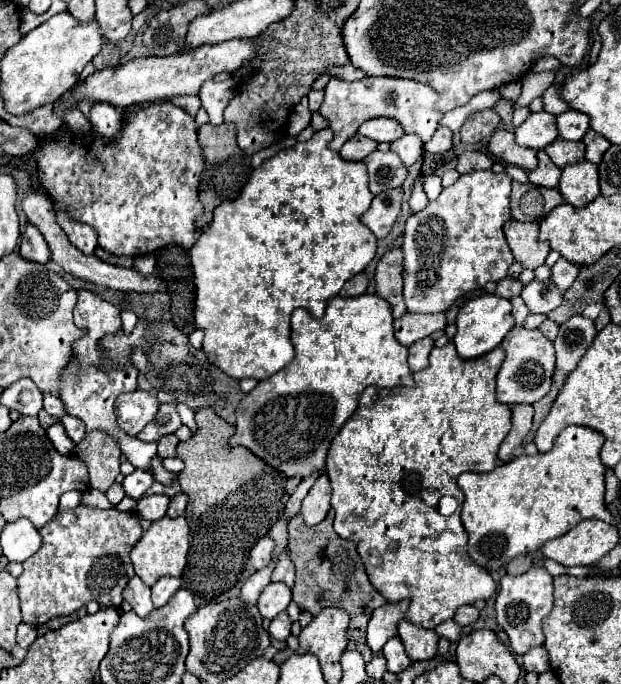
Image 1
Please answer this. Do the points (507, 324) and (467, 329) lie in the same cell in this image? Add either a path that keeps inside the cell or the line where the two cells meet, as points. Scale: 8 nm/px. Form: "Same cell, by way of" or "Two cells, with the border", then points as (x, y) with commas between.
Same cell, by way of (488, 330)

